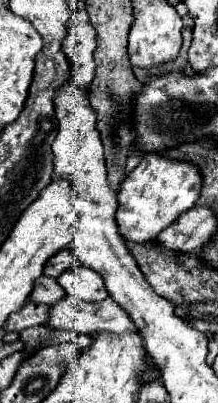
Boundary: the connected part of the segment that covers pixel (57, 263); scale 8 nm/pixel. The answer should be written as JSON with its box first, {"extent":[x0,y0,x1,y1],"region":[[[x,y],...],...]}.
{"extent":[44,248,76,278],"region":[[[64,248],[64,250],[60,250],[60,252],[46,264],[44,274],[46,274],[46,276],[52,276],[52,278],[58,278],[64,270],[70,270],[74,264],[76,264],[74,256],[70,256],[70,250]]]}

